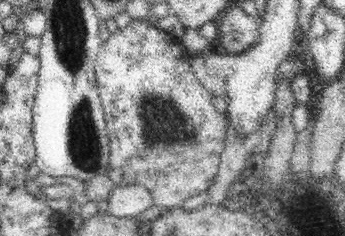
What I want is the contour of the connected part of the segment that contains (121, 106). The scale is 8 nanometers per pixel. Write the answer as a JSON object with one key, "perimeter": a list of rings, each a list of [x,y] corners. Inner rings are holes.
{"perimeter":[[[134,18],[99,45],[97,56],[95,76],[110,140],[110,165],[106,174],[114,185],[141,185],[150,192],[152,206],[167,210],[182,207],[184,200],[207,190],[218,173],[226,147],[228,118],[226,113],[218,112],[212,104],[214,95],[194,75],[191,56],[179,38],[160,30],[149,19]]]}

